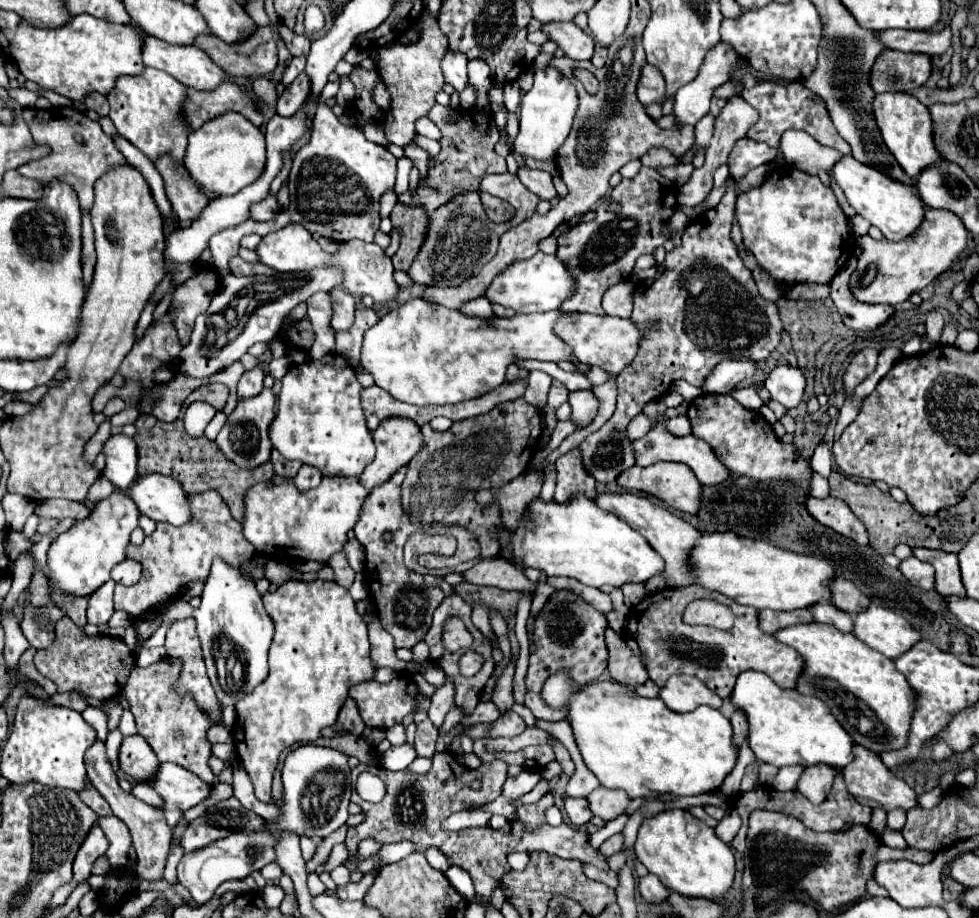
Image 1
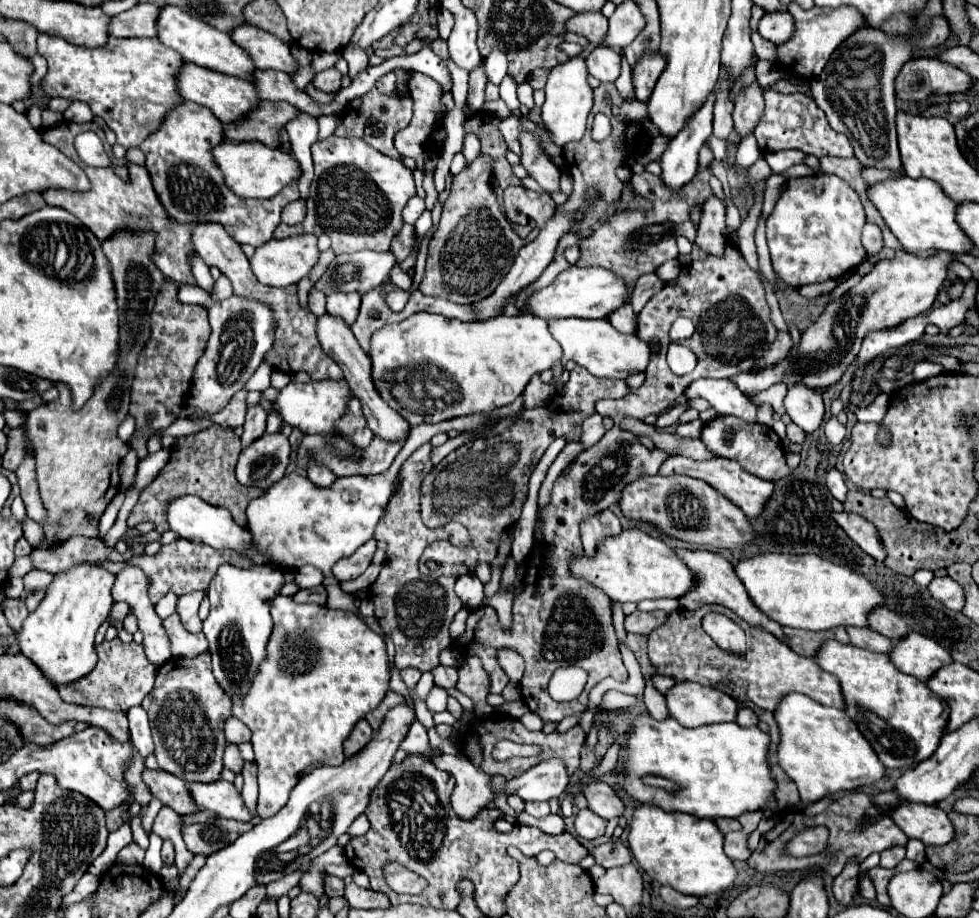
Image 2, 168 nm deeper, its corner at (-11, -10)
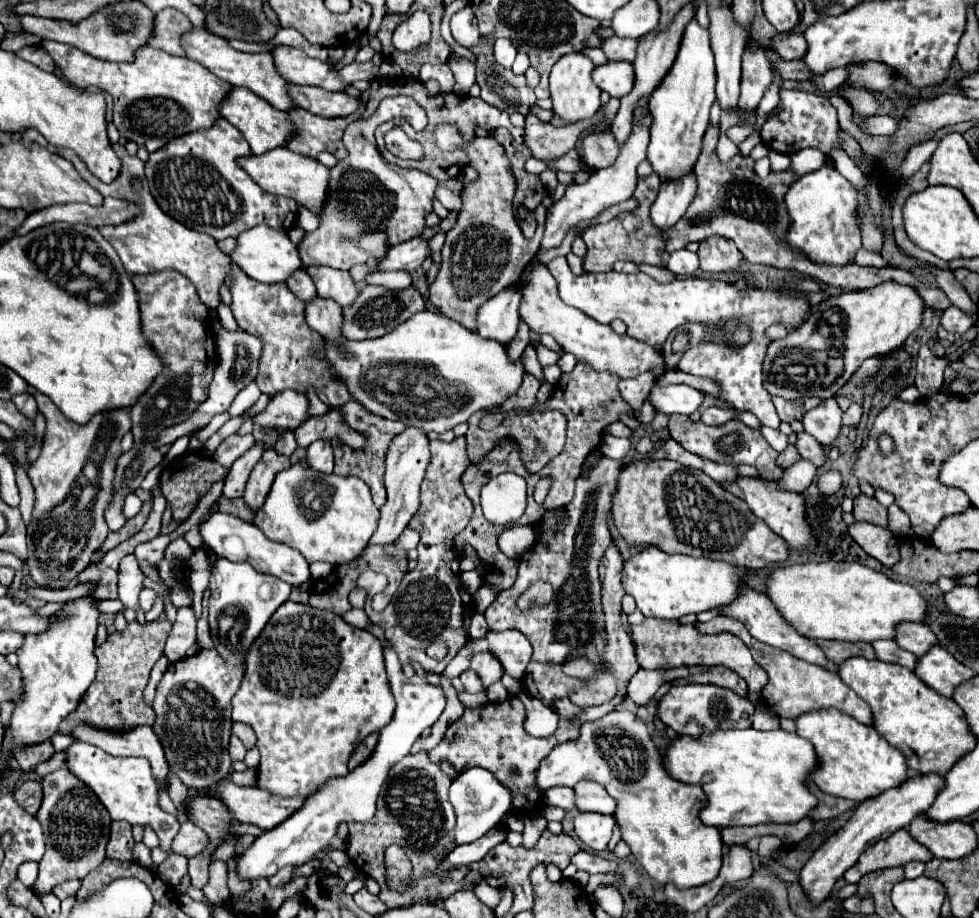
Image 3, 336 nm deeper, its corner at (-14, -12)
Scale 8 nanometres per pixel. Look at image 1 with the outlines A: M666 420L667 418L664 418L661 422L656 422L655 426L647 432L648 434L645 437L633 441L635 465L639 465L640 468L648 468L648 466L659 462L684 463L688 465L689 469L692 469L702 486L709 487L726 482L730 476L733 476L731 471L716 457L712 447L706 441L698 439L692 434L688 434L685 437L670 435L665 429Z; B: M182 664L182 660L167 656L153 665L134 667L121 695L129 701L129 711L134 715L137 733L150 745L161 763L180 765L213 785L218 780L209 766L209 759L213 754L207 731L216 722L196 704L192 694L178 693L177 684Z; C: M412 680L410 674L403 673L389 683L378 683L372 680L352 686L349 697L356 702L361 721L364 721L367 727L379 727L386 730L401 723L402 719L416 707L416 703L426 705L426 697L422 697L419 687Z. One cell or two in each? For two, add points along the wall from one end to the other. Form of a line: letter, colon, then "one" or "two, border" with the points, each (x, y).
A: one
B: one
C: one

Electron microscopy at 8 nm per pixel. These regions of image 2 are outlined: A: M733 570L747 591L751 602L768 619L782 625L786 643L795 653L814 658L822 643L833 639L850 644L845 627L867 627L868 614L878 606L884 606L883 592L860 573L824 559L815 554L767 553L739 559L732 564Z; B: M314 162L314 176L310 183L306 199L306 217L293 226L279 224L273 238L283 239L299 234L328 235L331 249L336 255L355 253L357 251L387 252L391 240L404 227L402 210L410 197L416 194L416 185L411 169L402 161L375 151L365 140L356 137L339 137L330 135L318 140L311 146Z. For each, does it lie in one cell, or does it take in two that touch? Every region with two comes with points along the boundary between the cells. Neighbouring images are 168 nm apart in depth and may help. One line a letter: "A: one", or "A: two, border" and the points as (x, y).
A: two, border (782, 626), (786, 625), (820, 631), (838, 625), (844, 627)
B: one

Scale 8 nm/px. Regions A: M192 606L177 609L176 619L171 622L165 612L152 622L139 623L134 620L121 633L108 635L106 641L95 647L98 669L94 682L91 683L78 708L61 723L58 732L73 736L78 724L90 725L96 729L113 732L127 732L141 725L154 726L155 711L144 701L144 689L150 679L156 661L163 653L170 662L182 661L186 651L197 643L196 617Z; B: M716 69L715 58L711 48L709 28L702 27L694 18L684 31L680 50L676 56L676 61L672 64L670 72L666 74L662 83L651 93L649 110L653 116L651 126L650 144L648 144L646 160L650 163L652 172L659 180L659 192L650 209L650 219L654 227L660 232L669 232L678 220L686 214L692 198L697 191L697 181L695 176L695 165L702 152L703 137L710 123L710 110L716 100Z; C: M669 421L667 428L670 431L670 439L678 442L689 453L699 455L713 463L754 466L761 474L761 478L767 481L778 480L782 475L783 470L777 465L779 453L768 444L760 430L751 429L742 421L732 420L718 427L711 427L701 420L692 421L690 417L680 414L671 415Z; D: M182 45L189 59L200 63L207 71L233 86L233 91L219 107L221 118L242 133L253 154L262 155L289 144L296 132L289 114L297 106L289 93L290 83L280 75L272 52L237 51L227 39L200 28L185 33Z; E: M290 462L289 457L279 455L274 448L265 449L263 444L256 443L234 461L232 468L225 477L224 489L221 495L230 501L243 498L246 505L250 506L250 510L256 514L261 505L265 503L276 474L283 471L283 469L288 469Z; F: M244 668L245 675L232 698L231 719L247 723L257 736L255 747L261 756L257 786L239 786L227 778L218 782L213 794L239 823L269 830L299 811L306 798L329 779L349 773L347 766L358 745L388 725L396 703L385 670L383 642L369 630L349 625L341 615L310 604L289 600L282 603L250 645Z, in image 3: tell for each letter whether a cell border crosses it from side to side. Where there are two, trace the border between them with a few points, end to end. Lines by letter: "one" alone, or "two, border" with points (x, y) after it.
A: two, border (173, 622), (165, 640), (163, 652)
B: two, border (694, 172), (689, 172), (680, 179), (660, 184)
C: one
D: two, border (233, 87), (249, 88), (275, 108), (288, 114)
E: two, border (265, 449), (249, 472), (243, 488), (243, 497)
F: two, border (257, 786), (274, 795), (301, 795), (305, 798)

